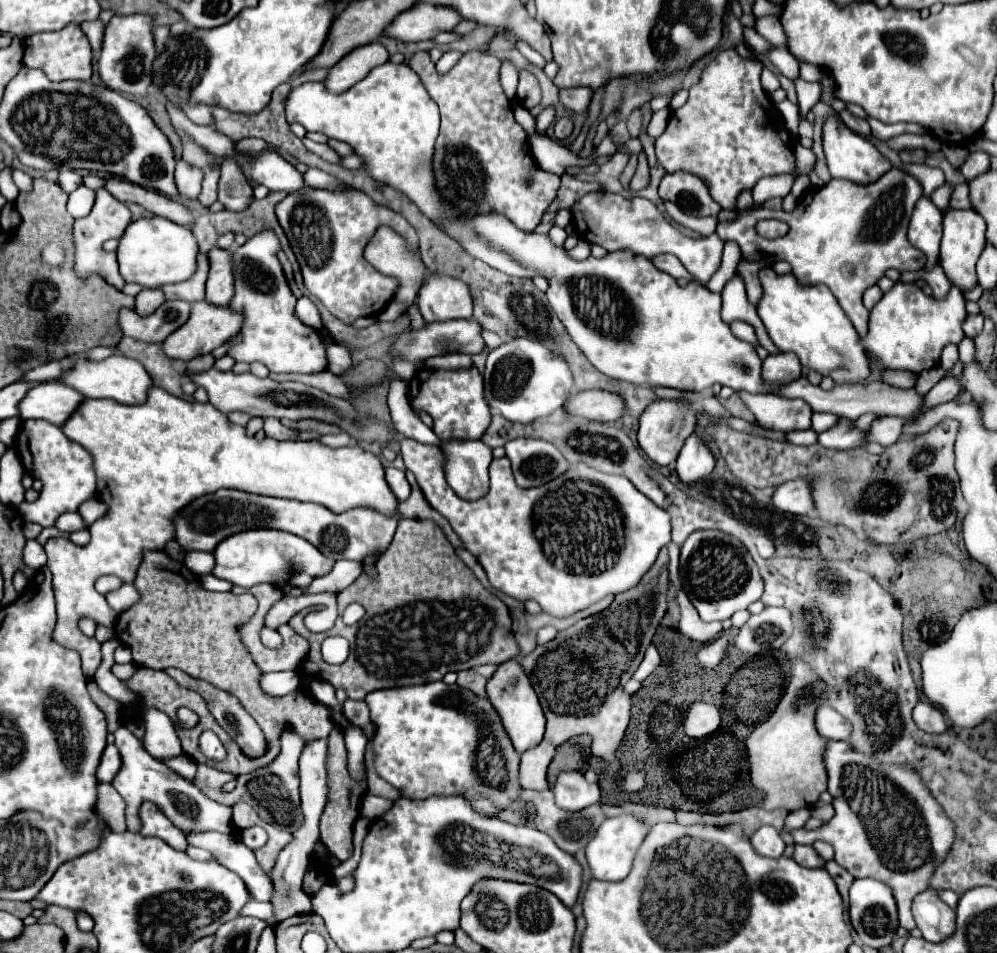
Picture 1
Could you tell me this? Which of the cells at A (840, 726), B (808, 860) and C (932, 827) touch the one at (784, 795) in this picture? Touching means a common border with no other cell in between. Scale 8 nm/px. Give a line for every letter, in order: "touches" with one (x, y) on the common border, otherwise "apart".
A: touches (815, 725)
B: apart
C: touches (824, 766)

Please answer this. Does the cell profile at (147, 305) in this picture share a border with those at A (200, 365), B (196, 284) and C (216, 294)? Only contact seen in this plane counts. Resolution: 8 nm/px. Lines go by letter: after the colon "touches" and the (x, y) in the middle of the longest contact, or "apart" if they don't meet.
A: apart
B: touches (163, 293)
C: apart

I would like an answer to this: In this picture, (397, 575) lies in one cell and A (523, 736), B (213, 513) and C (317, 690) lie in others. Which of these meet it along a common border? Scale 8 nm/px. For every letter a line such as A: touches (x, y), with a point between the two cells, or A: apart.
A: touches (507, 660)
B: touches (393, 536)
C: touches (325, 682)

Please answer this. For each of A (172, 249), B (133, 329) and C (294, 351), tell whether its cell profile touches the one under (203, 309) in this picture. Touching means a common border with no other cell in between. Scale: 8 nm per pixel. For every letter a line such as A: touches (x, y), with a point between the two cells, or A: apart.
A: apart
B: touches (180, 326)
C: touches (238, 315)

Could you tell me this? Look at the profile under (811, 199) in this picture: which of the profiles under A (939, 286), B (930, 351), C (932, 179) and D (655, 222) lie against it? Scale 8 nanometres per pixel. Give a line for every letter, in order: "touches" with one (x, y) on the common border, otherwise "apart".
A: touches (913, 271)
B: touches (867, 325)
C: touches (917, 180)
D: touches (719, 237)

